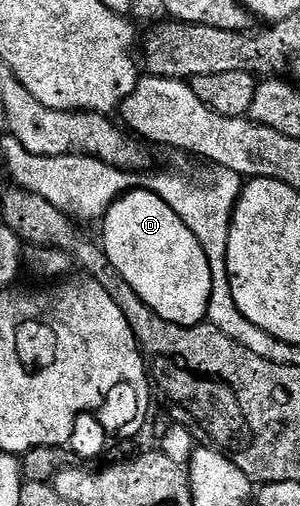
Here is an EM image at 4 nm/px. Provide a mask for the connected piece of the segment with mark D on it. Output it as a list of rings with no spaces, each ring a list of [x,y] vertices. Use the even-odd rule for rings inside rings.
[[[138,188],[130,190],[117,198],[109,209],[105,211],[104,218],[100,219],[101,238],[99,245],[104,250],[107,260],[115,264],[119,276],[131,284],[131,288],[163,320],[180,326],[199,326],[209,317],[209,301],[211,300],[211,264],[207,264],[207,252],[195,240],[191,228],[175,216],[175,212],[159,196],[150,190]]]

